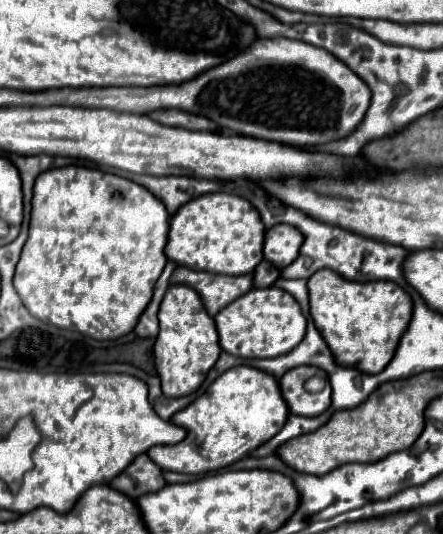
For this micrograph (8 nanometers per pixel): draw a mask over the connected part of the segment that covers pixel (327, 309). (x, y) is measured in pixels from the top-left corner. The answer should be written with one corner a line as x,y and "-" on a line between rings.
318,270
308,278
310,314
334,358
342,366
378,374
392,360
400,336
412,318
412,298
390,280
352,282
332,270

